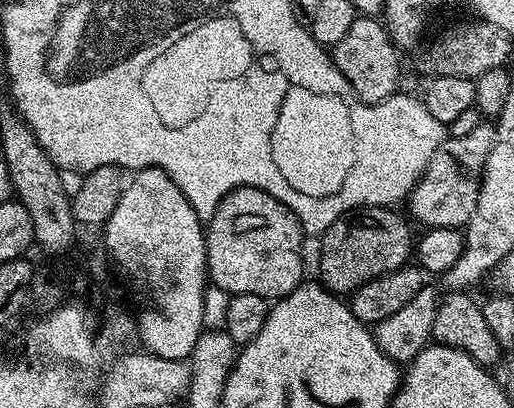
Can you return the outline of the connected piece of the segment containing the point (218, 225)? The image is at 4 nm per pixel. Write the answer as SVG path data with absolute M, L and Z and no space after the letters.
M237 187L220 201L216 213L209 216L204 227L206 237L206 273L209 282L219 287L227 295L256 293L271 301L283 299L292 289L303 282L302 239L304 232L301 223L276 197L255 187Z

